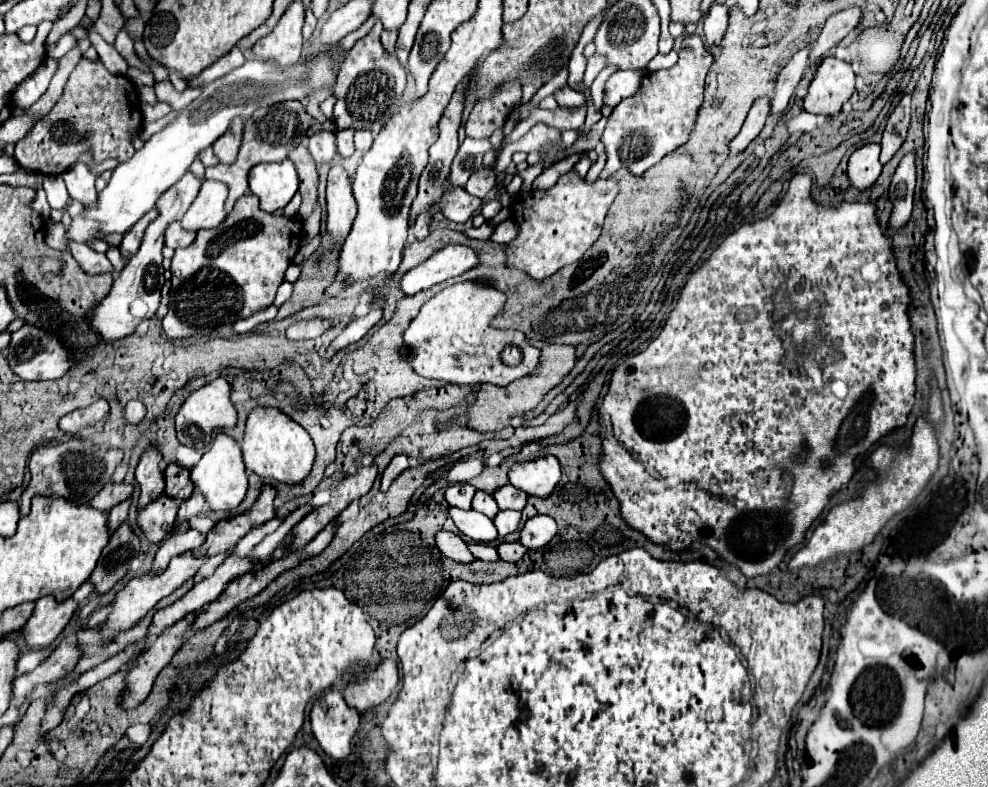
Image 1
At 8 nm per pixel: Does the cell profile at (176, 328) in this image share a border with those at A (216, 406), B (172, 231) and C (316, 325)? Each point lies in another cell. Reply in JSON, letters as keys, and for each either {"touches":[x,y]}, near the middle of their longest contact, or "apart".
{"A":"apart","B":{"touches":[189,244]},"C":"apart"}

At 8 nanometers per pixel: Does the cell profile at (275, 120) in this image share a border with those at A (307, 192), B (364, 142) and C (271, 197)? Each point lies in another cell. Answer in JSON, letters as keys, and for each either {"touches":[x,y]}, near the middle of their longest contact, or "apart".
{"A":{"touches":[293,148]},"B":"apart","C":{"touches":[260,163]}}

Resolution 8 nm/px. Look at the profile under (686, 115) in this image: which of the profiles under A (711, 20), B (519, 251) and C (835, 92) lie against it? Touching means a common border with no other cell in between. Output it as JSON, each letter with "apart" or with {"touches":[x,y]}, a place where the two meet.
{"A":{"touches":[703,40]},"B":{"touches":[606,178]},"C":"apart"}

